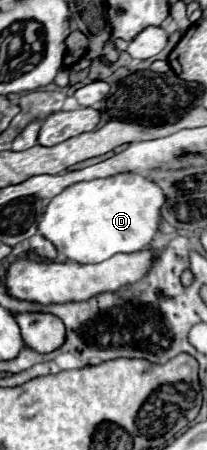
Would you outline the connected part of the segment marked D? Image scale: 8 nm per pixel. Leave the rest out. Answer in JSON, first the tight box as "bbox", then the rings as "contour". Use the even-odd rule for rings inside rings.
{"bbox":[38,172,164,264],"contour":[[[122,172],[68,186],[50,200],[38,230],[66,260],[94,264],[114,254],[130,254],[150,246],[158,232],[162,206],[164,192],[152,180],[138,172]]]}

